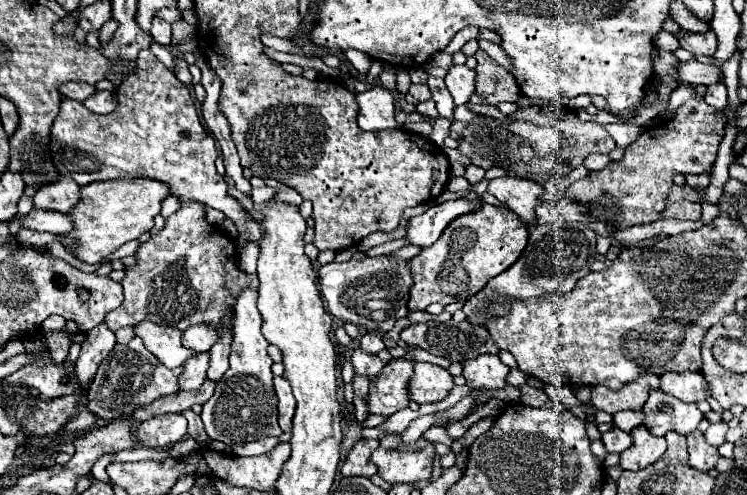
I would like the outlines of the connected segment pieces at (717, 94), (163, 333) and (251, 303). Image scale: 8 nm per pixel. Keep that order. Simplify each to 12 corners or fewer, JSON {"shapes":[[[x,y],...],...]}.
{"shapes":[[[726,85],[708,87],[704,101],[716,109],[724,109],[728,101]],[[142,321],[134,327],[162,365],[180,367],[196,351],[178,327]],[[256,289],[234,303],[230,369],[200,413],[226,445],[280,435]]]}

